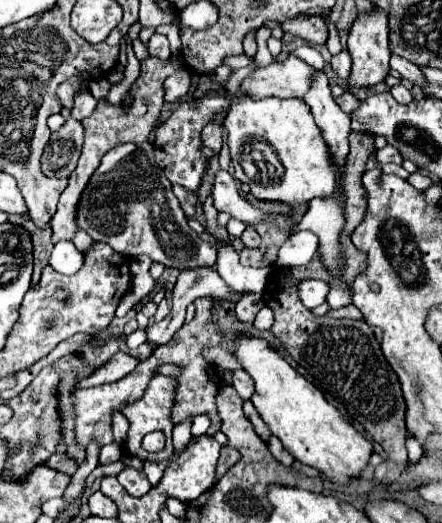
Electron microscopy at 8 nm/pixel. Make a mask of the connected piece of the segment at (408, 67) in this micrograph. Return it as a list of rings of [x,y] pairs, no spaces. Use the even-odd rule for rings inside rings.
[[[392,55],[390,67],[392,67],[394,71],[398,71],[404,79],[410,79],[410,81],[414,81],[414,83],[420,85],[420,87],[426,85],[426,79],[424,79],[424,75],[420,73],[420,67],[414,65],[414,63],[408,61],[408,59],[402,59],[402,57],[398,57],[398,55]]]

